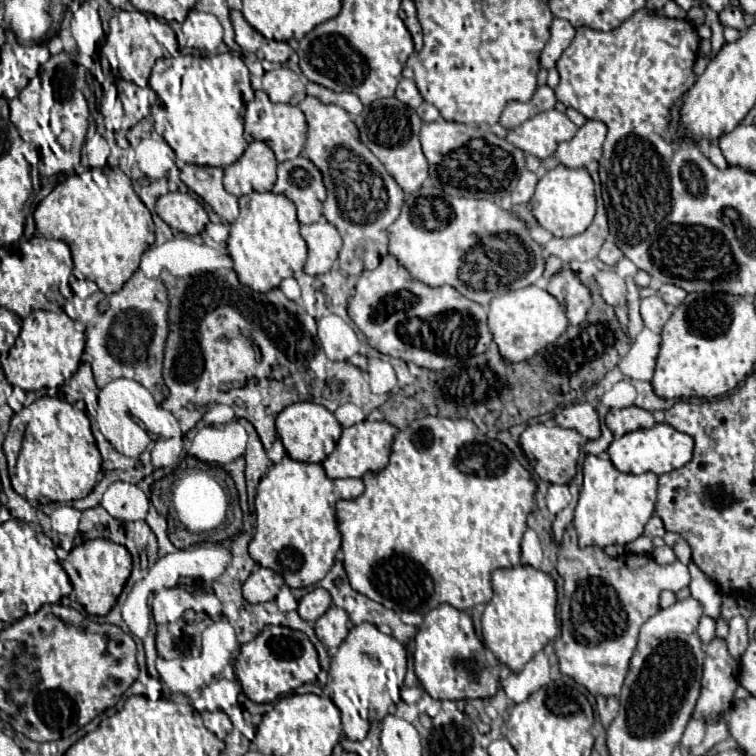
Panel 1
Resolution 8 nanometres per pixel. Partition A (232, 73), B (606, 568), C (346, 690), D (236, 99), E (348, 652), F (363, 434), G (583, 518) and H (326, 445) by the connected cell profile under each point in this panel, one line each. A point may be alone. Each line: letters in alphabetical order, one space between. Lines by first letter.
A D
B
C E
F
G
H

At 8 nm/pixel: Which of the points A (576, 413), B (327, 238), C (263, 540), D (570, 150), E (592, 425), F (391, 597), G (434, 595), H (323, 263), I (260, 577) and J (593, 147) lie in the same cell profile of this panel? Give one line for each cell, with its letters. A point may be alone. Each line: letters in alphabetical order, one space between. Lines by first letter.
A E
B H
C
D J
F G
I

